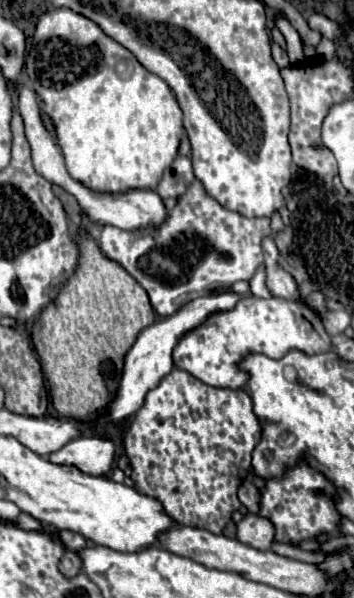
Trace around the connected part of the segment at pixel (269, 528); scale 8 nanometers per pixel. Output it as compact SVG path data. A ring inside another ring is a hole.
M249 514L237 524L237 540L257 550L269 550L273 542L273 524L257 514Z

